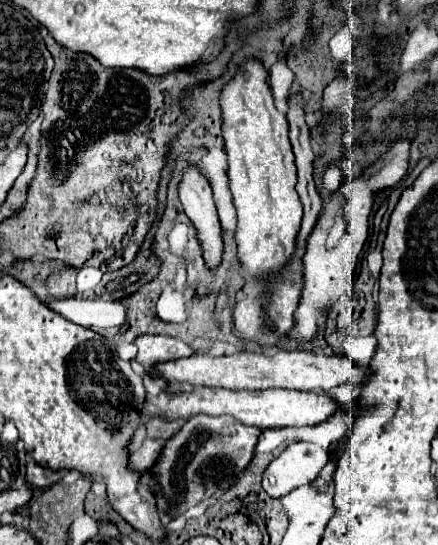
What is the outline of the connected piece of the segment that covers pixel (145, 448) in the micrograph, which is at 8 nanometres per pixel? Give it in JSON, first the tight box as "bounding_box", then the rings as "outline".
{"bounding_box":[129,438,163,474],"outline":[[[147,438],[143,442],[143,446],[131,454],[131,462],[129,462],[131,468],[137,468],[141,474],[145,474],[155,464],[155,460],[159,458],[161,448],[163,448],[163,440]]]}

